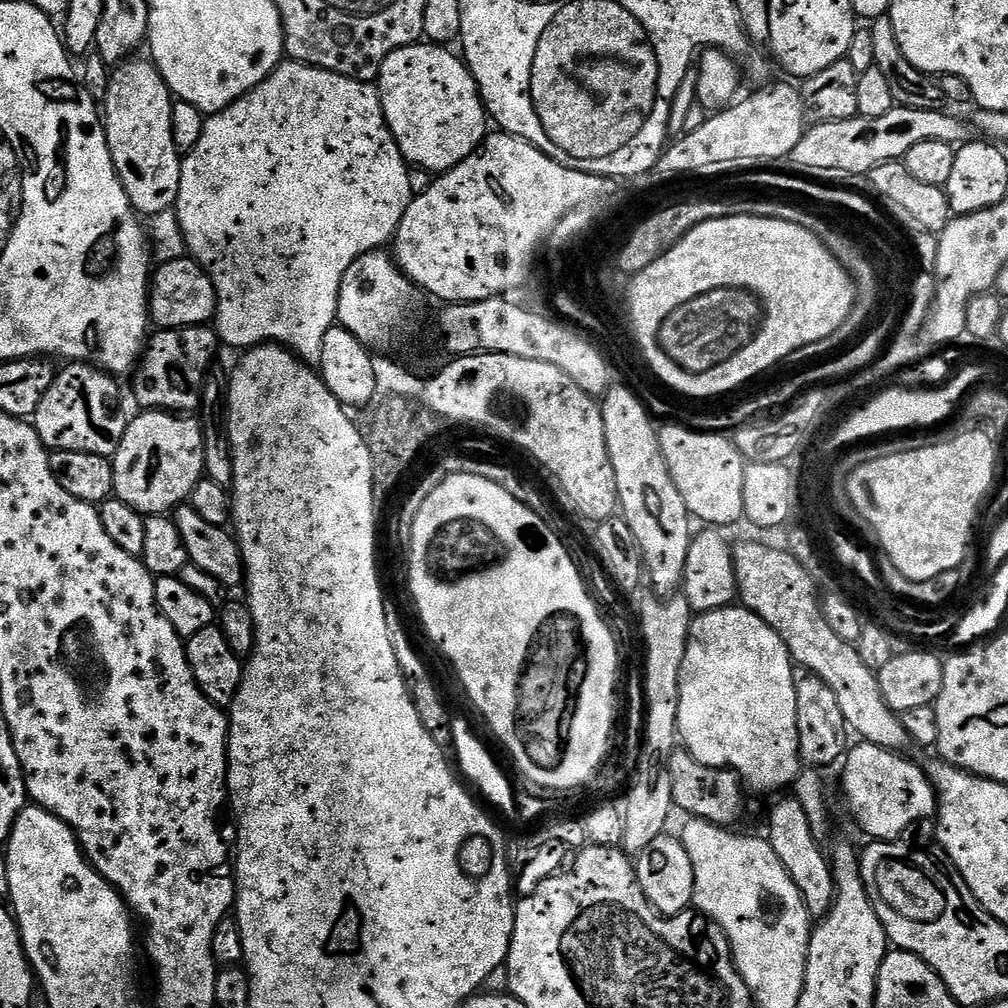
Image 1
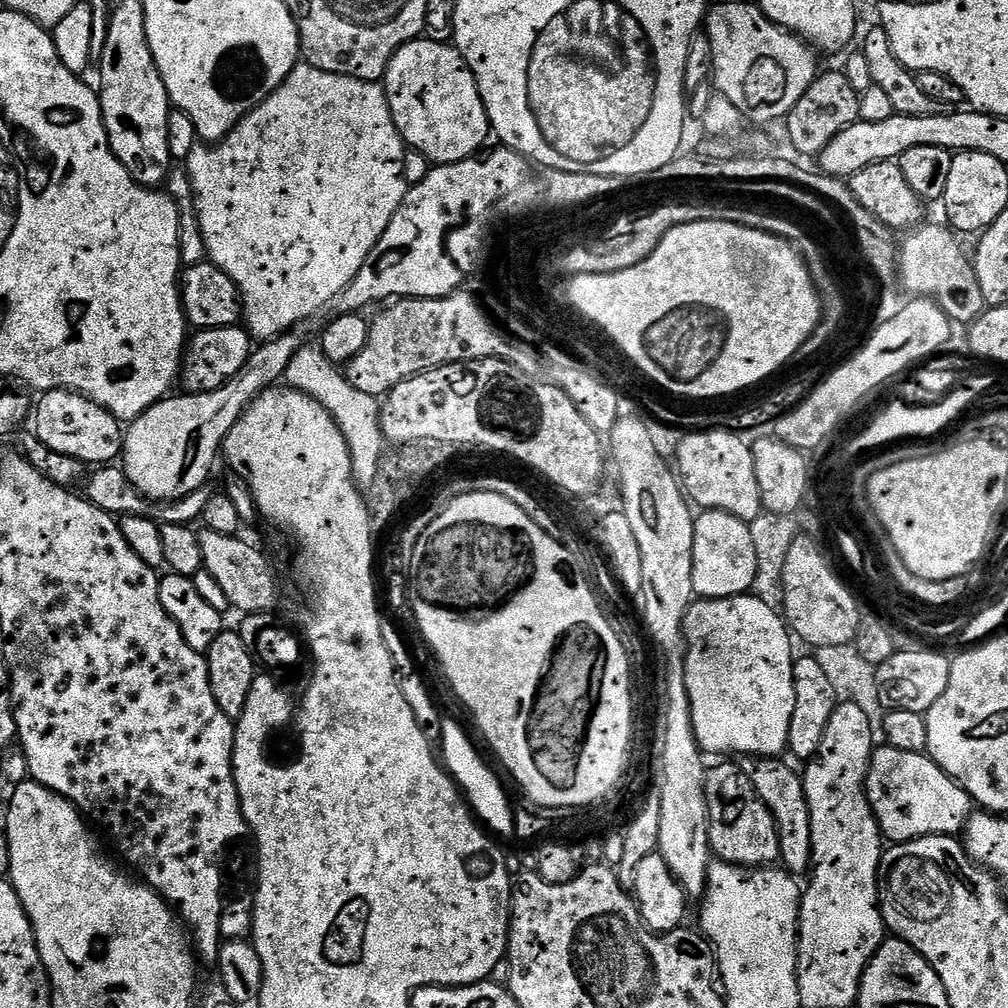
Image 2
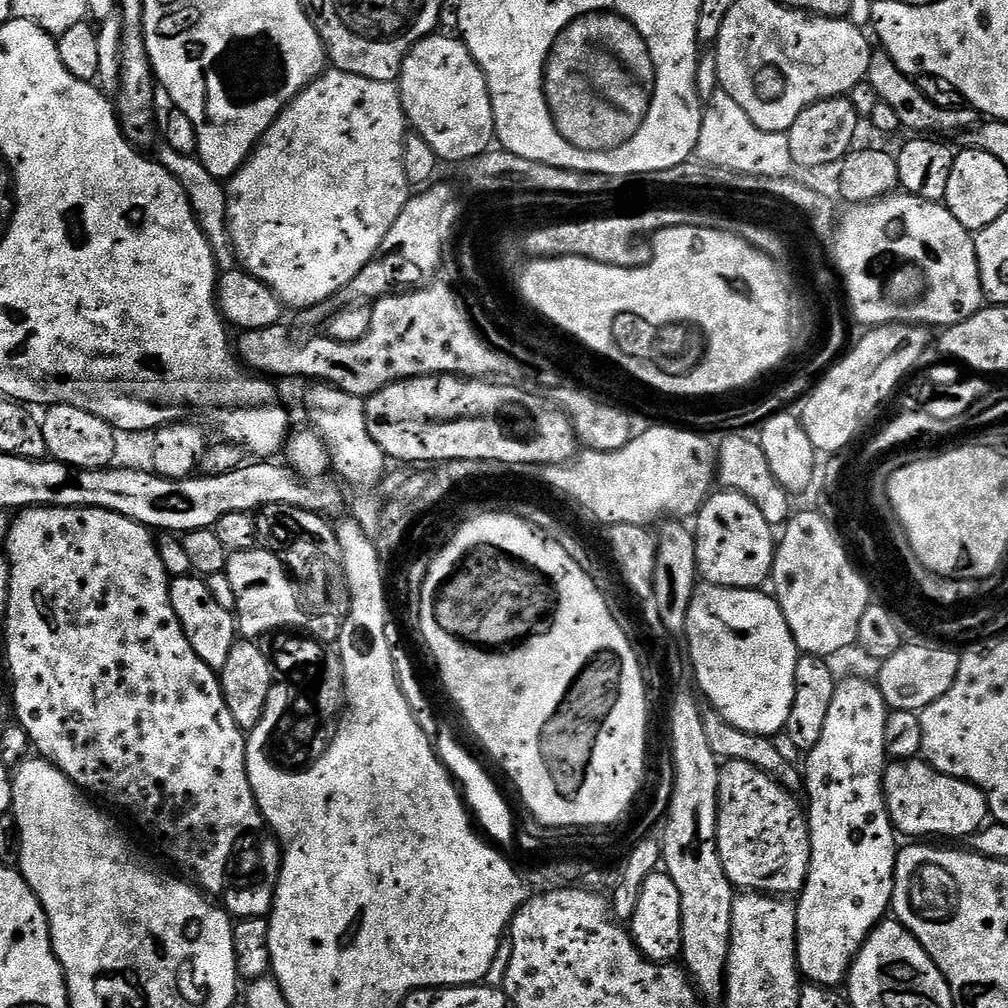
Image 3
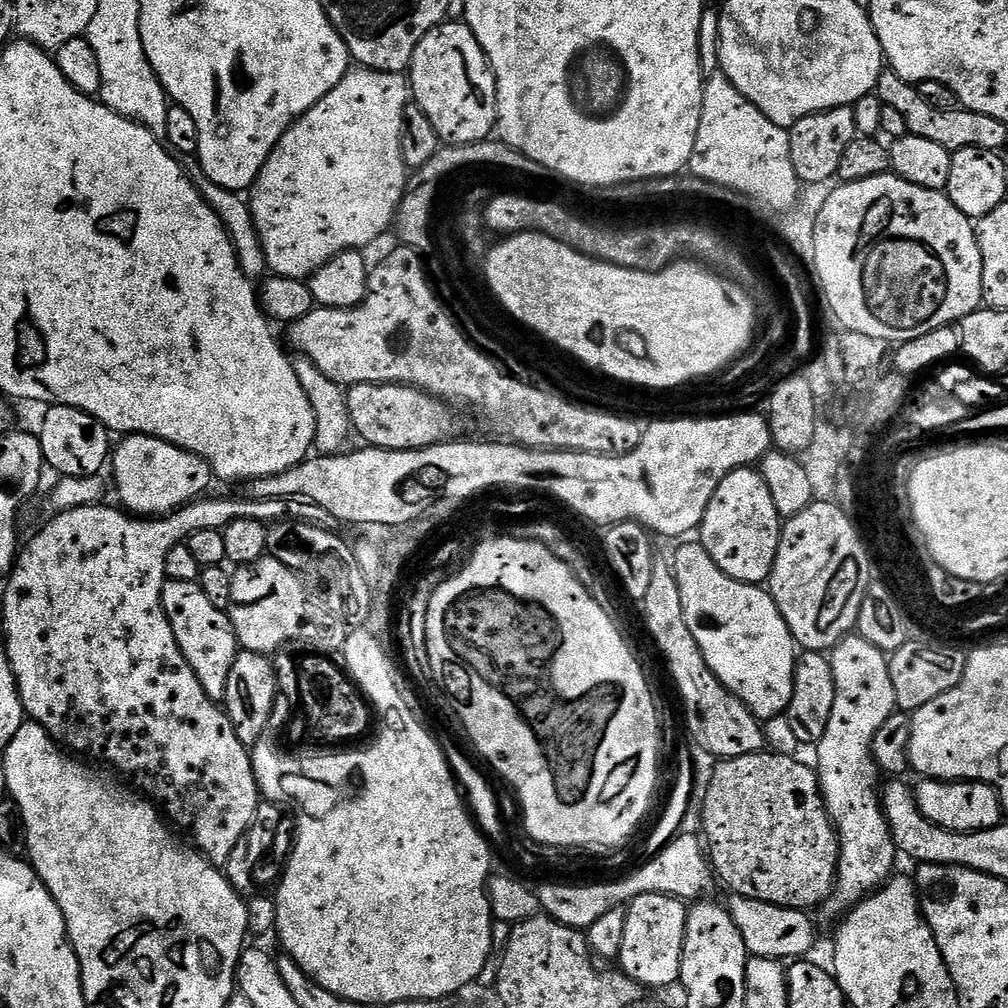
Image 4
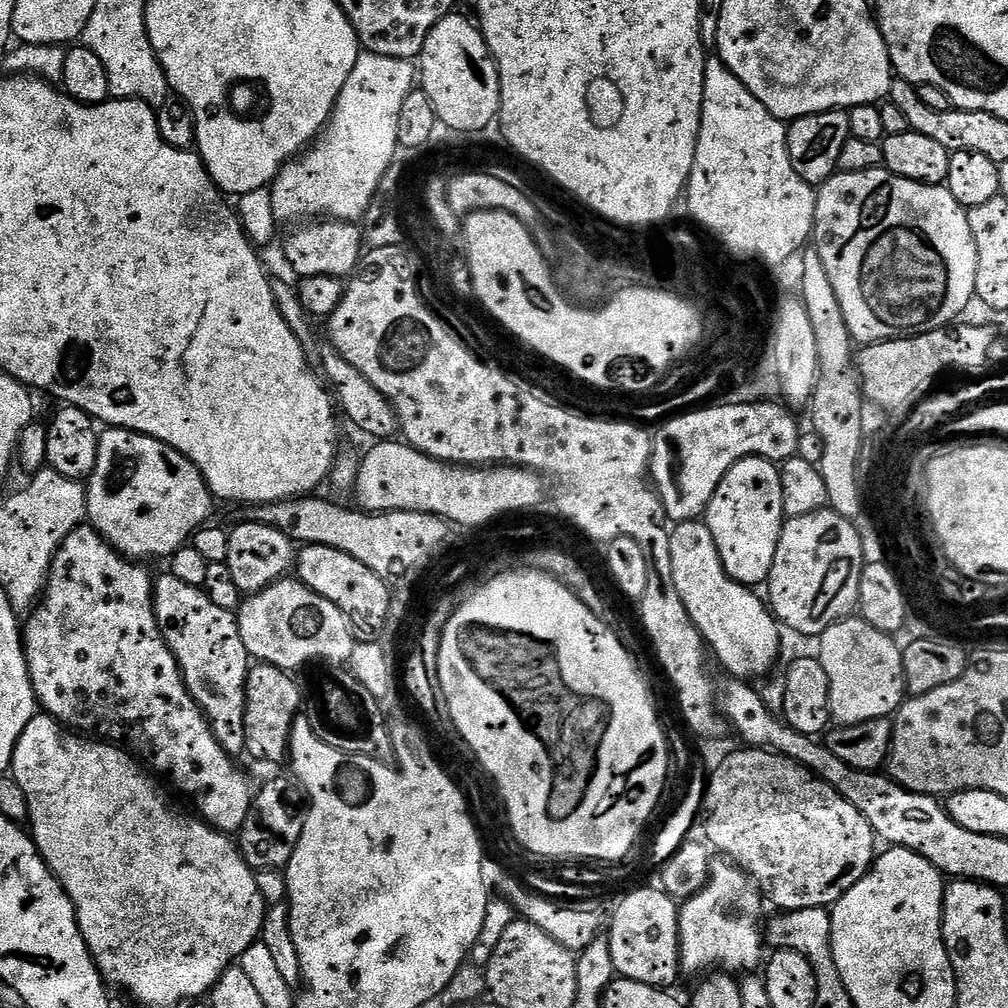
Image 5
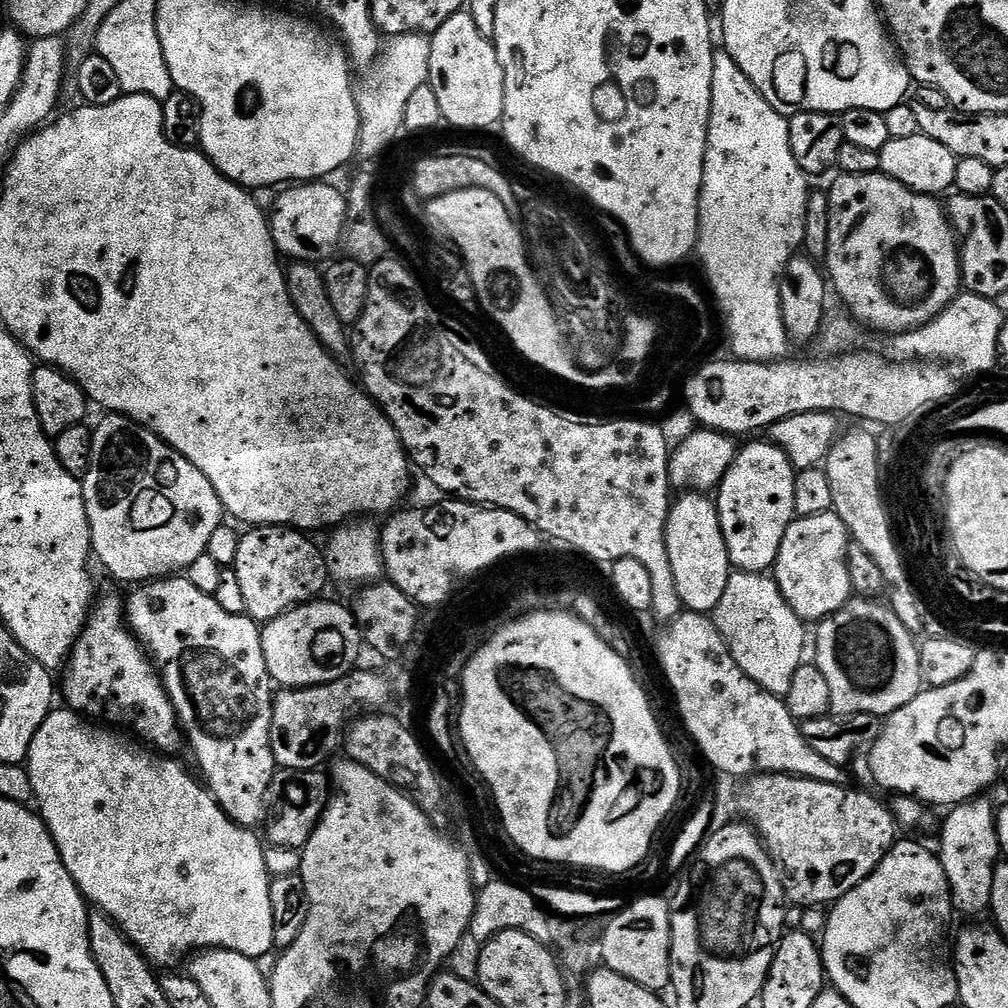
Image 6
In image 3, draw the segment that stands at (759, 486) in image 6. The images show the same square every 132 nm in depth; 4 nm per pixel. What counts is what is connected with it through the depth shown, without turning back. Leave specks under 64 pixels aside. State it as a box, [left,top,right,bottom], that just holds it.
[694,490,777,589]

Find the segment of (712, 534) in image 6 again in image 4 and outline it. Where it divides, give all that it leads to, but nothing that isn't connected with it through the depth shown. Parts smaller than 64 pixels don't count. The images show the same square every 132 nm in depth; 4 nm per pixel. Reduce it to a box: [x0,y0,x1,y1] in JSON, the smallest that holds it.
[674,542,798,722]

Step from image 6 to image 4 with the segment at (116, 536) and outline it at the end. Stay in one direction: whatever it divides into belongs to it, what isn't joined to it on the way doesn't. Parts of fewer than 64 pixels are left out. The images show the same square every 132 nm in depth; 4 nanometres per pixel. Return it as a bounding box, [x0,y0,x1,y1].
[110,434,214,518]

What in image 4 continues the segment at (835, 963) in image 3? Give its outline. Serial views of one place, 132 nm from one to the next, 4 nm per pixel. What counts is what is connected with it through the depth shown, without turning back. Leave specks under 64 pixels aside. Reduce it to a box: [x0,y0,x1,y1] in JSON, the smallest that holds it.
[814,634,898,918]

